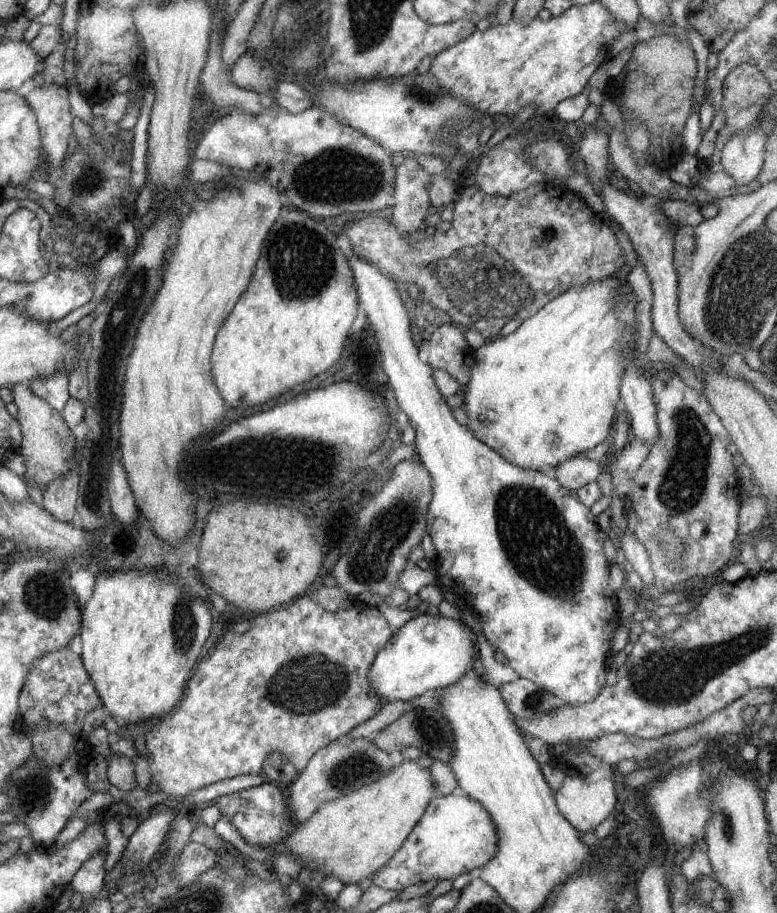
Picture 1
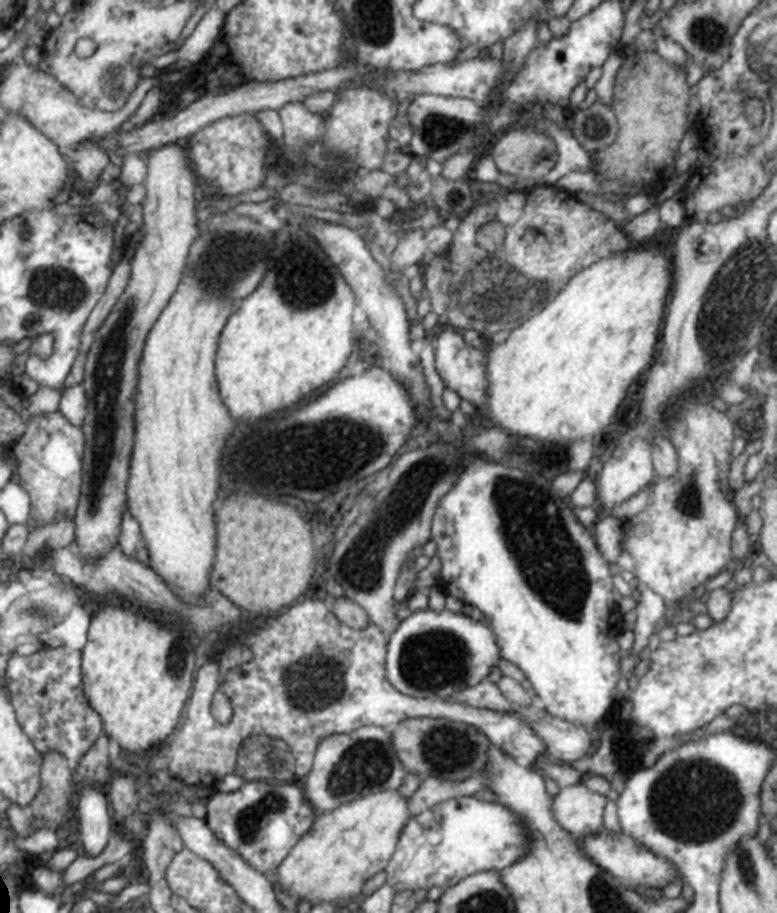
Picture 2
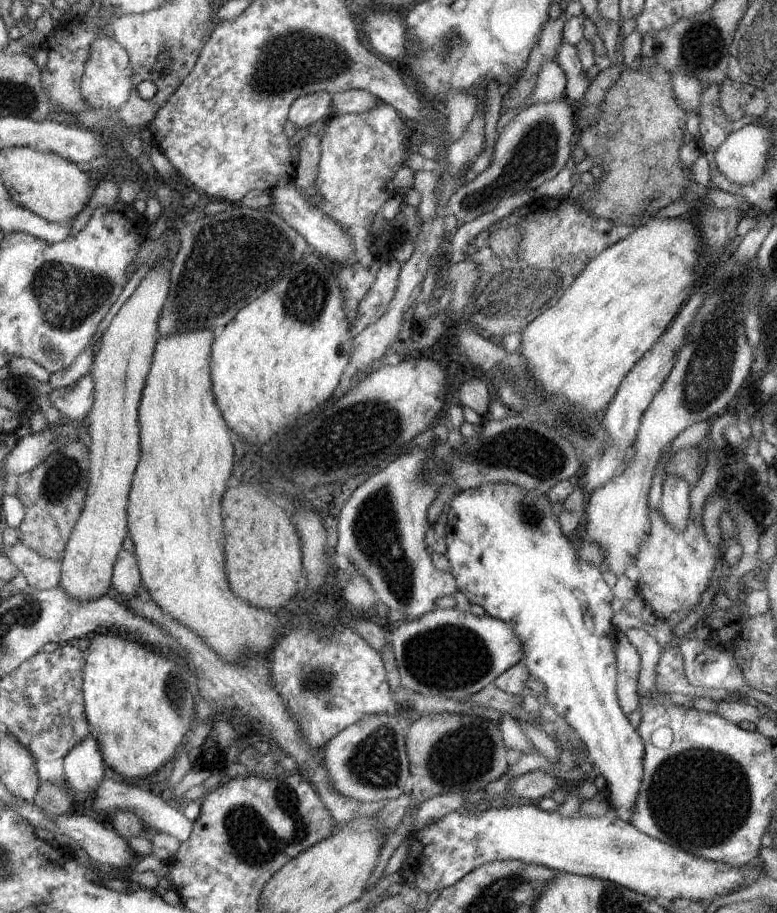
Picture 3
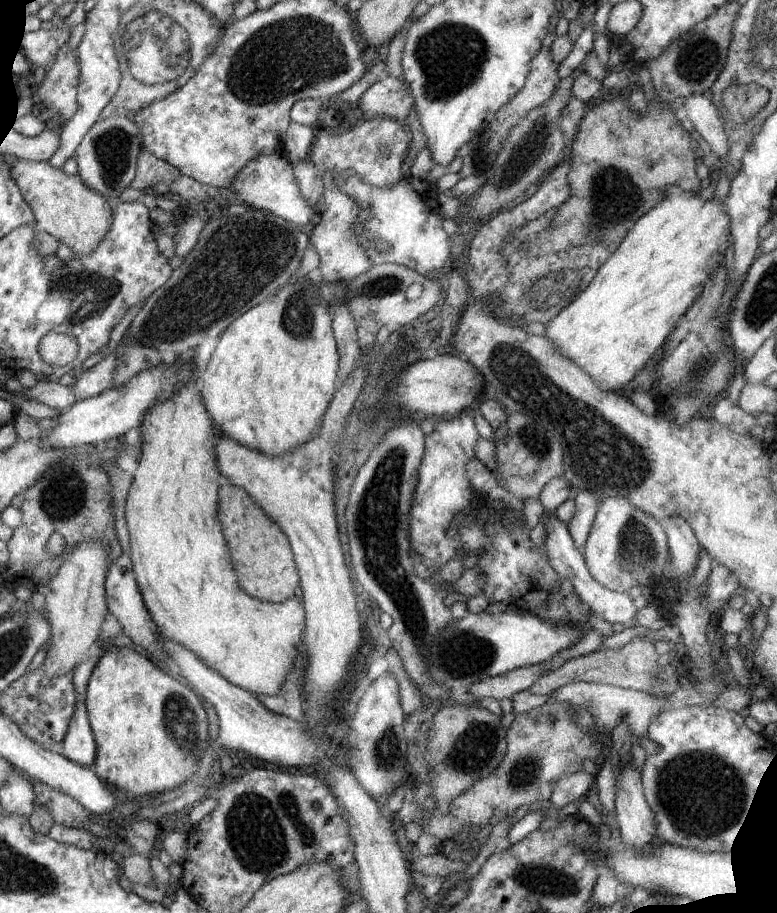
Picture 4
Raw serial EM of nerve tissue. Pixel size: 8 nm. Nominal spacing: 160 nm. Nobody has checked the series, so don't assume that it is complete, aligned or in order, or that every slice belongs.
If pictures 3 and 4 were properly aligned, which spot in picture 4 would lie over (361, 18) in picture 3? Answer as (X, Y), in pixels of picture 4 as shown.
(361, 18)

